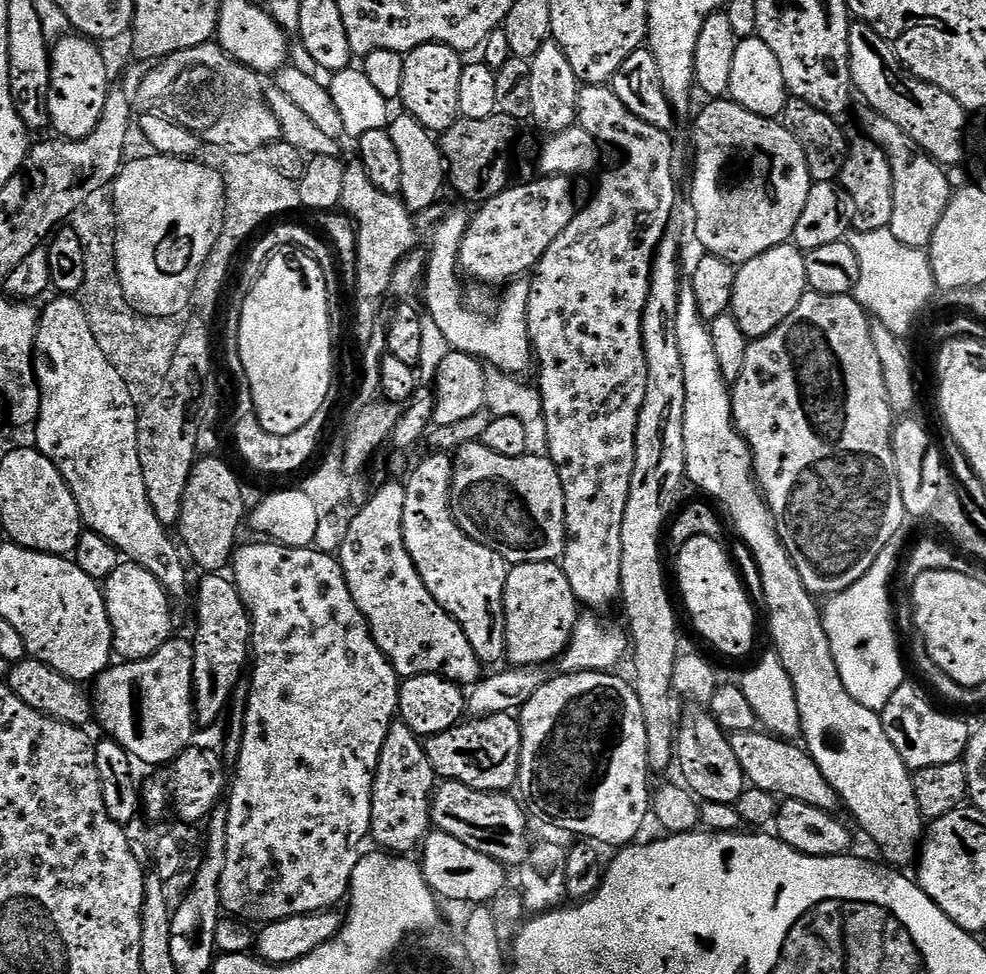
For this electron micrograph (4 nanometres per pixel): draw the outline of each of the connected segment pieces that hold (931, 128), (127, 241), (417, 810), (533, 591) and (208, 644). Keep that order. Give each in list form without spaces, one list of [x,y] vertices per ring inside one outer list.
[[[863,22],[848,25],[848,75],[853,89],[864,95],[867,107],[877,116],[884,116],[898,126],[924,155],[932,157],[941,166],[956,166],[964,156],[964,127],[969,113],[950,94],[938,90],[925,80],[911,75],[899,76],[888,69],[888,64],[872,45],[874,33]]]
[[[147,155],[141,160],[129,159],[110,185],[116,219],[115,279],[123,299],[125,296],[142,315],[176,316],[193,303],[192,291],[198,275],[196,270],[204,266],[212,252],[214,233],[222,212],[225,181],[219,175],[216,177],[206,165],[195,164],[197,161],[192,158]]]
[[[407,730],[389,731],[374,765],[370,803],[366,809],[368,834],[377,847],[394,854],[408,854],[427,836],[431,827],[430,799],[438,784],[421,741]]]
[[[559,563],[517,564],[507,569],[503,577],[504,607],[502,619],[504,622],[504,655],[509,665],[517,669],[526,669],[532,665],[543,665],[543,660],[551,656],[559,657],[569,640],[570,621],[573,619],[574,597],[570,590],[564,572]]]
[[[220,574],[201,575],[200,585],[196,588],[196,637],[191,637],[192,645],[192,702],[194,720],[197,725],[212,724],[220,716],[224,703],[232,694],[232,687],[240,678],[240,667],[250,660],[250,617],[244,607],[236,587],[229,579]]]

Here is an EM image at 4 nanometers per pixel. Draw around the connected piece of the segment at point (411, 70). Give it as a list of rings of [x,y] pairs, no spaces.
[[[423,44],[412,52],[404,56],[404,69],[402,70],[402,80],[400,86],[399,103],[404,103],[403,111],[411,117],[413,121],[420,124],[432,134],[441,134],[457,119],[456,110],[456,85],[454,83],[460,74],[462,67],[461,53],[455,52],[453,48],[445,44]]]

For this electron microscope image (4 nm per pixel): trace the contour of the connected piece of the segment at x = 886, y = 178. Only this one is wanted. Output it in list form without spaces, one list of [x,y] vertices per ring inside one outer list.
[[[860,134],[856,141],[847,145],[840,161],[838,173],[838,191],[842,197],[843,207],[846,209],[846,220],[855,231],[874,232],[883,229],[887,225],[892,213],[892,175],[888,173],[888,160],[884,151],[867,135]]]

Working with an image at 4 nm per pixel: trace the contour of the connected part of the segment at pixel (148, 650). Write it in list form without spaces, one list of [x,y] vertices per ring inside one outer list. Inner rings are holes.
[[[120,562],[103,581],[104,606],[112,627],[112,651],[121,661],[141,660],[157,652],[173,633],[168,600],[159,580],[131,562]]]

